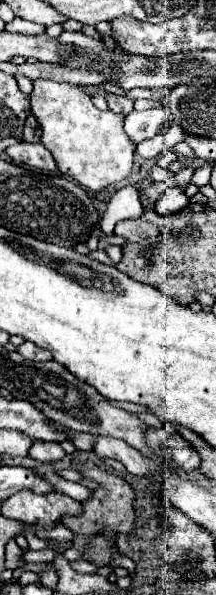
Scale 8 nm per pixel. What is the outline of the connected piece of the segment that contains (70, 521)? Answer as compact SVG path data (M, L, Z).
M91 468L91 470L85 470L81 472L81 476L85 480L93 480L97 482L97 490L93 490L93 496L85 502L81 502L83 506L83 512L77 514L77 516L63 516L61 524L67 526L71 532L81 532L81 534L99 534L103 528L111 528L115 534L119 532L131 532L133 530L133 522L135 522L135 510L133 510L133 490L131 486L115 476L115 474L109 474L107 470L103 468Z

